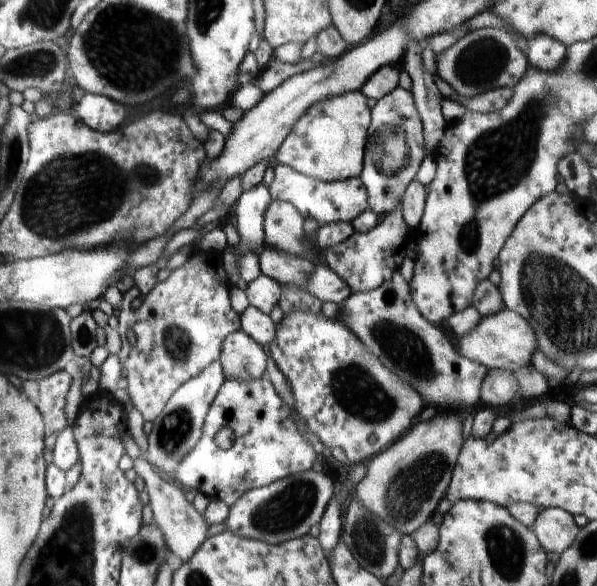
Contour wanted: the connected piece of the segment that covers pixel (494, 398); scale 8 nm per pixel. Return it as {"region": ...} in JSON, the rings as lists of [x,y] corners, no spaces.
{"region":[[[489,370],[481,384],[483,406],[503,406],[519,392],[517,378],[507,370]]]}

